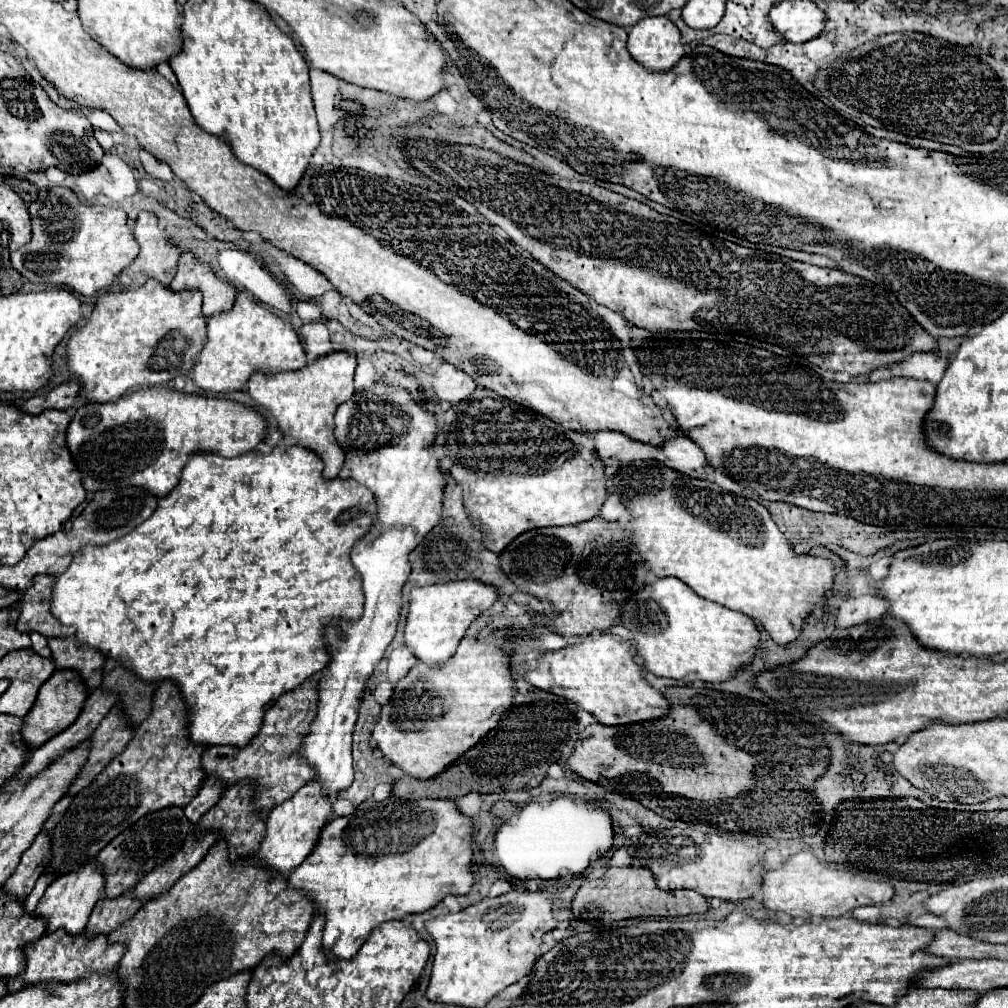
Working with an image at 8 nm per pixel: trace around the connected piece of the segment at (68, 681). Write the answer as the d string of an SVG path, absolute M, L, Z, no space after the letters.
M60 669L56 671L42 687L38 693L38 699L34 703L34 707L30 709L30 713L24 717L24 727L22 727L22 735L26 737L26 743L30 745L30 749L36 749L40 745L44 745L46 741L50 741L54 735L62 733L64 729L68 729L76 717L82 711L82 705L88 697L88 689L82 681L82 677L72 671L72 669Z

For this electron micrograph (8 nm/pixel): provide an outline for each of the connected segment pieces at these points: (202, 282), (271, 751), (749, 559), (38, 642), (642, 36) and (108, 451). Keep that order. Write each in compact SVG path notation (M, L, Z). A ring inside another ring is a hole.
M184 251L178 261L178 273L170 283L174 291L196 287L204 295L204 315L210 317L220 311L230 311L236 299L236 287L226 279L220 279L208 263L200 261L192 251Z
M318 677L306 679L306 685L310 685L310 709L308 701L300 699L298 693L284 693L276 701L276 705L264 715L266 721L262 731L259 731L245 747L212 745L212 749L208 747L202 757L206 773L216 775L226 785L234 785L242 779L254 779L258 783L256 809L270 811L272 807L290 799L292 793L296 793L300 787L304 787L308 781L316 777L316 769L300 755L300 747L304 745L304 735L308 735L308 727L316 717Z
M640 461L640 463L632 463L624 469L620 469L620 475L618 479L614 479L614 483L618 483L618 493L622 493L628 501L628 507L634 515L634 519L630 521L630 527L632 527L632 533L634 533L634 539L636 539L636 547L640 551L640 557L644 559L644 563L650 567L650 571L658 577L676 577L676 579L682 579L690 589L694 589L700 597L708 599L708 601L716 601L732 611L740 611L756 621L760 621L764 625L764 631L770 633L770 637L778 643L778 645L788 645L792 641L796 641L802 633L802 623L806 623L806 619L816 611L828 611L828 591L832 589L832 583L834 583L834 565L830 559L824 559L824 557L814 557L814 555L806 555L806 553L796 553L794 551L794 545L792 541L778 529L778 525L774 523L772 515L768 513L768 509L764 505L760 505L758 501L754 499L746 499L742 495L734 495L734 493L726 493L722 491L716 483L710 483L710 481L698 481L698 479L688 479L684 475L680 475L678 471L670 469L670 467L664 467L662 463L654 463L654 461Z
M32 633L30 639L32 639L32 649L34 649L38 655L42 655L42 657L50 657L48 639L46 639L44 635L40 635L40 633Z
M646 17L628 33L630 55L656 73L670 71L686 55L678 27L668 17Z
M136 389L122 395L112 403L86 403L76 409L76 415L68 427L68 447L84 475L86 491L108 491L128 485L148 487L154 495L168 495L176 485L178 477L194 453L216 453L222 457L236 457L256 449L266 437L266 419L248 405L204 395L188 395L176 389Z

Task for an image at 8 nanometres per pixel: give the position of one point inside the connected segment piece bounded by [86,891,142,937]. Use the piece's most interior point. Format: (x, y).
(109, 913)

